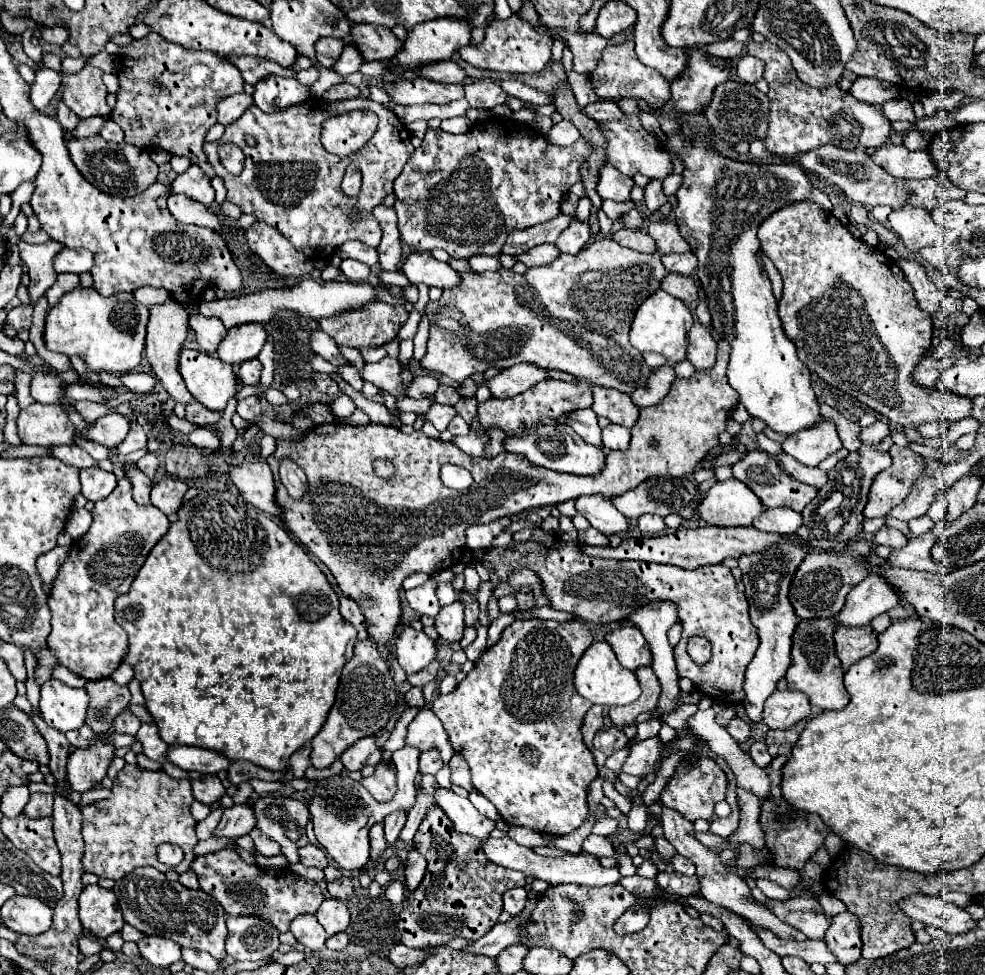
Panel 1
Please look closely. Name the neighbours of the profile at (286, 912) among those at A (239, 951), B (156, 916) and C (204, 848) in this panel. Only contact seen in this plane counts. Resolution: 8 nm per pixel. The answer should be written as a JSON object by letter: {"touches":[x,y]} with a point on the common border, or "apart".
{"A":{"touches":[257,916]},"B":{"touches":[215,900]},"C":{"touches":[215,851]}}

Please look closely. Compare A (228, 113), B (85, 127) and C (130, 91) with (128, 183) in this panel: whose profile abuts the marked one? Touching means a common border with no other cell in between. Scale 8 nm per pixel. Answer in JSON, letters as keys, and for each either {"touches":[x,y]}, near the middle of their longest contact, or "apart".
{"A":"apart","B":{"touches":[86,136]},"C":{"touches":[136,145]}}

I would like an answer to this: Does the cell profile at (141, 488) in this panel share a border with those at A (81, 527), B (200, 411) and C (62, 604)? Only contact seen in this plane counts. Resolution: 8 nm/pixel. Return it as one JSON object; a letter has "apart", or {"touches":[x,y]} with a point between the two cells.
{"A":"apart","B":"apart","C":{"touches":[132,494]}}

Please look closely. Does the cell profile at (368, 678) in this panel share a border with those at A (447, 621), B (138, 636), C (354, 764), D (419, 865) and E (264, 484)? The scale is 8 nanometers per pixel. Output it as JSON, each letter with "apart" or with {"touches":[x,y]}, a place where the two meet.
{"A":"apart","B":{"touches":[336,691]},"C":{"touches":[355,742]},"D":"apart","E":"apart"}

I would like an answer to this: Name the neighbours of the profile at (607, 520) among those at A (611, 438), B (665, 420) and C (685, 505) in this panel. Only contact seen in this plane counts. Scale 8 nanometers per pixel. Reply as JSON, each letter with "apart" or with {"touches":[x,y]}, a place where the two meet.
{"A":"apart","B":{"touches":[593,494]},"C":{"touches":[618,509]}}

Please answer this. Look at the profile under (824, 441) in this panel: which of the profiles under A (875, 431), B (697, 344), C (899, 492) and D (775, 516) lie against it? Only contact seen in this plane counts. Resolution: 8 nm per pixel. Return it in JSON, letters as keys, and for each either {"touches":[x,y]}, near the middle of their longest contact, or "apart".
{"A":"apart","B":"apart","C":"apart","D":"apart"}

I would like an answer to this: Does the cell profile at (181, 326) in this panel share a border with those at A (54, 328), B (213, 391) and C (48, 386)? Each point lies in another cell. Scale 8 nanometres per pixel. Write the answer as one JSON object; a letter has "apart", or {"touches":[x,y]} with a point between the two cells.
{"A":{"touches":[146,331]},"B":{"touches":[180,375]},"C":"apart"}

